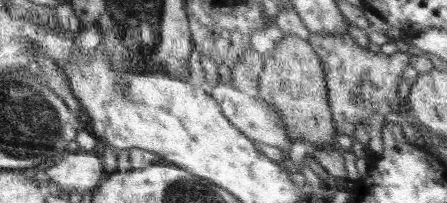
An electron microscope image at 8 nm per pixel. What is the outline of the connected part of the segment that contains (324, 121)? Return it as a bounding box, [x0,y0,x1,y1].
[258,33,337,151]

